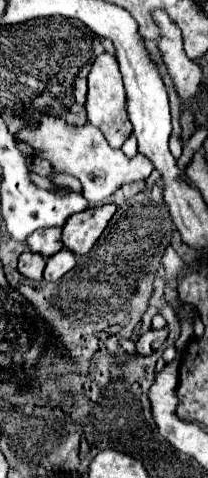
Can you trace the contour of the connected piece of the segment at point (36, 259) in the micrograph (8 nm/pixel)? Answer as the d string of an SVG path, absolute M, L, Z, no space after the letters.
M23 251L19 255L19 273L27 279L41 281L43 279L43 269L45 269L45 259L39 253L33 251Z

